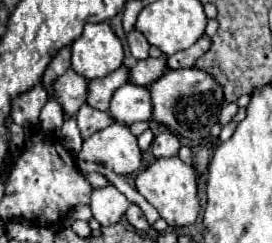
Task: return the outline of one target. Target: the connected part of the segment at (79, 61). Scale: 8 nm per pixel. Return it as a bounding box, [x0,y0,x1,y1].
[71,23,123,79]

